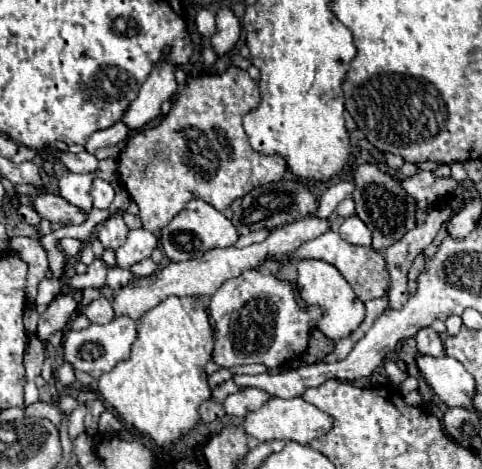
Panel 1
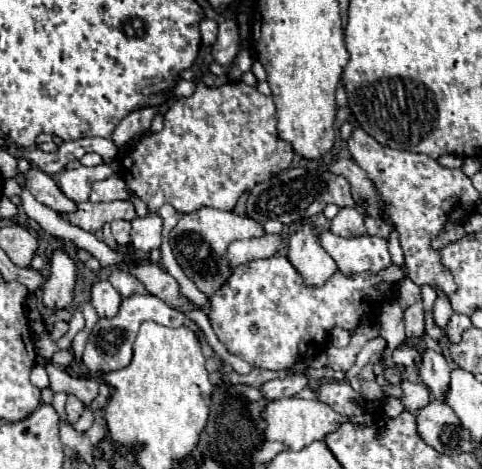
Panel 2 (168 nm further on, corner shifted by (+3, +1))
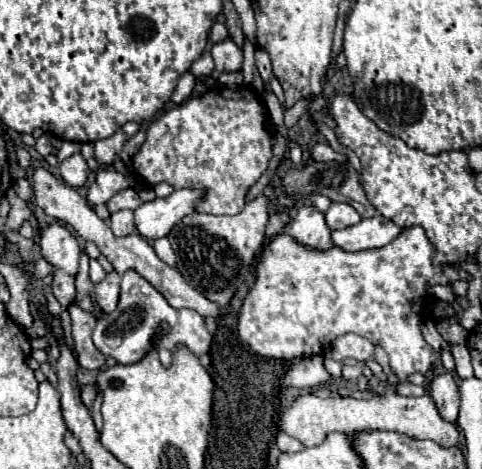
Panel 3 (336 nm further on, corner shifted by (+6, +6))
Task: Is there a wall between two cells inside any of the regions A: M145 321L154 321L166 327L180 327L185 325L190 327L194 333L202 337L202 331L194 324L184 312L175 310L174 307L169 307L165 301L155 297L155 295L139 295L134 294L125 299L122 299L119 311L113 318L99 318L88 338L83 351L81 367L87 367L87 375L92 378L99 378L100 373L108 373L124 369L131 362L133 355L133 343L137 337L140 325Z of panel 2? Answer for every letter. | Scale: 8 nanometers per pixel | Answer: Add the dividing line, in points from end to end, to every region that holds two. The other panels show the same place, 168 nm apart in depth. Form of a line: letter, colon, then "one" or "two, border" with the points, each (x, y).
A: one

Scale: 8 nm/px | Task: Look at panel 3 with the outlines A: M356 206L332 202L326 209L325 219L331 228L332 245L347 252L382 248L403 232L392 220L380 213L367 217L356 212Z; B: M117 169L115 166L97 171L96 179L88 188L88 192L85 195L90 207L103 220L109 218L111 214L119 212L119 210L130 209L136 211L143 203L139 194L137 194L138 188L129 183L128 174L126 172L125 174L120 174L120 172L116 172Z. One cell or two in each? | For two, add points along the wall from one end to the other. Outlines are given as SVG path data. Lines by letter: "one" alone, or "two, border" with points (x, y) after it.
A: two, border (362, 214), (354, 225), (331, 231)
B: two, border (131, 186), (119, 191), (106, 204), (107, 209), (111, 213)

